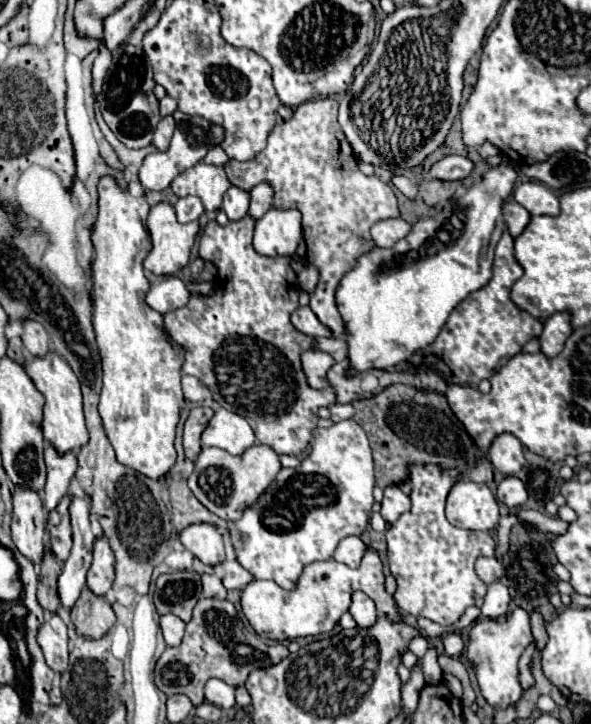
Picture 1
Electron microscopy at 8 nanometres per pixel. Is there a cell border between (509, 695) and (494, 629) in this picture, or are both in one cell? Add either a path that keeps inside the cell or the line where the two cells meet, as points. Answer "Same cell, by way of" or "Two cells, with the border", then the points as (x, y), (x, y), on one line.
Same cell, by way of (499, 639)

